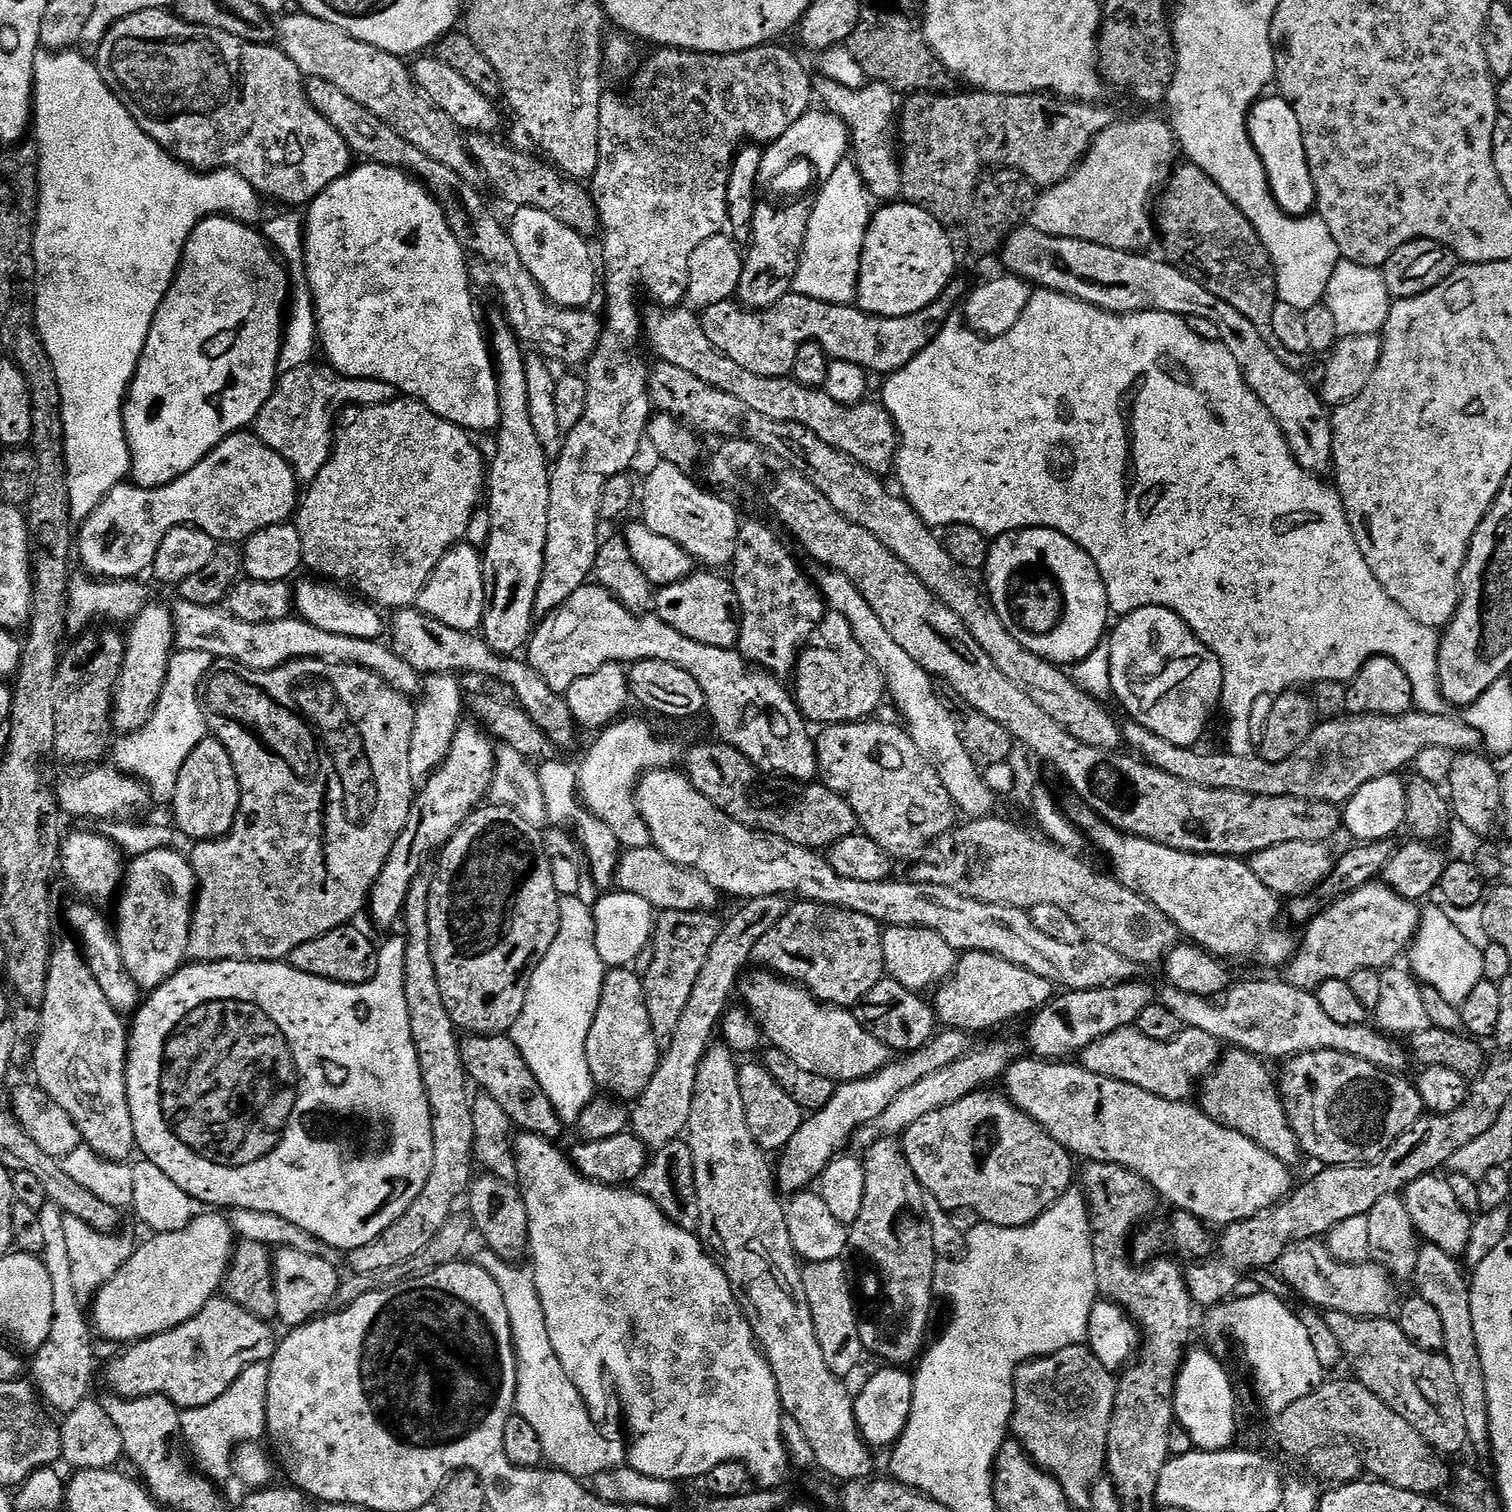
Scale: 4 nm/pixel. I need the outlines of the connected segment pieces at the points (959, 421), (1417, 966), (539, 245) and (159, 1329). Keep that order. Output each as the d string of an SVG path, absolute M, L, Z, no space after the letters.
M1036 290L1031 293L1029 304L1022 311L1022 316L1018 319L1017 324L1008 333L1002 334L1001 337L985 338L969 329L966 323L960 320L958 322L958 320L953 318L946 321L944 329L938 334L938 338L934 338L934 342L930 342L930 346L926 346L926 350L922 350L922 354L918 354L918 358L914 358L914 362L902 366L902 370L891 373L887 377L882 393L884 408L892 416L892 421L896 424L896 435L900 437L900 447L896 450L896 463L894 465L894 476L900 479L901 489L899 488L899 491L904 499L908 501L911 508L929 526L936 530L944 530L953 524L965 524L966 526L974 526L974 530L978 530L989 538L1003 536L1005 532L1019 532L1022 528L1049 528L1066 538L1070 538L1083 552L1090 554L1090 558L1098 566L1100 577L1104 579L1106 594L1108 595L1108 607L1117 617L1129 616L1134 610L1149 608L1150 606L1158 606L1178 614L1178 618L1182 618L1187 622L1192 633L1219 658L1220 664L1224 667L1222 670L1224 685L1222 686L1220 702L1222 712L1228 715L1229 720L1228 744L1226 744L1226 748L1227 751L1234 754L1253 755L1252 715L1256 712L1256 703L1263 696L1275 698L1280 693L1295 689L1297 686L1308 686L1304 684L1315 686L1327 680L1347 685L1355 679L1363 664L1375 656L1389 656L1406 672L1413 687L1415 711L1425 712L1426 714L1445 714L1446 701L1444 695L1440 692L1440 679L1438 678L1441 633L1430 626L1422 626L1422 622L1414 622L1414 618L1410 618L1410 614L1406 614L1406 610L1402 610L1402 606L1395 604L1390 598L1390 594L1386 594L1386 590L1380 585L1378 578L1374 578L1374 574L1370 570L1370 566L1354 538L1354 530L1348 521L1348 515L1344 509L1340 493L1336 491L1331 483L1323 484L1320 481L1323 479L1319 475L1310 473L1302 466L1298 466L1298 462L1286 442L1284 431L1280 429L1278 422L1274 422L1274 418L1268 413L1266 406L1262 406L1262 402L1256 397L1254 390L1250 390L1250 386L1246 382L1238 362L1234 362L1234 354L1230 354L1230 350L1226 350L1224 344L1220 343L1219 340L1198 338L1198 334L1194 334L1194 330L1190 330L1187 319L1174 314L1162 314L1161 312L1129 312L1127 314L1107 312L1093 304L1070 298L1061 292L1049 292L1047 290Z
M1430 905L1421 909L1419 930L1410 946L1409 965L1421 983L1438 990L1446 1002L1459 1007L1466 1000L1466 994L1470 994L1470 990L1474 990L1474 986L1484 977L1483 951L1468 942L1444 914L1441 905Z
M517 208L511 214L512 241L518 246L518 258L522 258L534 282L559 308L587 309L591 305L588 303L598 296L598 264L592 261L589 241L558 222L558 218L546 214L546 210Z
M193 1215L184 1229L149 1235L149 1240L137 1247L126 1266L91 1301L90 1323L97 1337L108 1342L149 1340L190 1322L213 1300L232 1265L234 1233L223 1215L208 1215L212 1216Z

